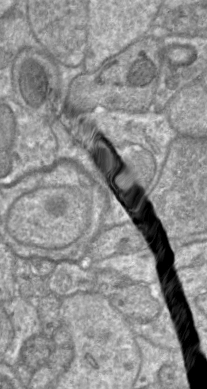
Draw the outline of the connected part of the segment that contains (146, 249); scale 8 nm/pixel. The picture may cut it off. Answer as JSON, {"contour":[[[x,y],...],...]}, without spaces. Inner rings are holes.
{"contour":[[[140,241],[135,249],[128,253],[115,254],[101,260],[92,260],[86,255],[78,263],[84,263],[97,271],[115,271],[127,281],[155,288],[161,282],[158,279],[158,267],[182,250],[178,249],[177,245],[179,244]]]}

